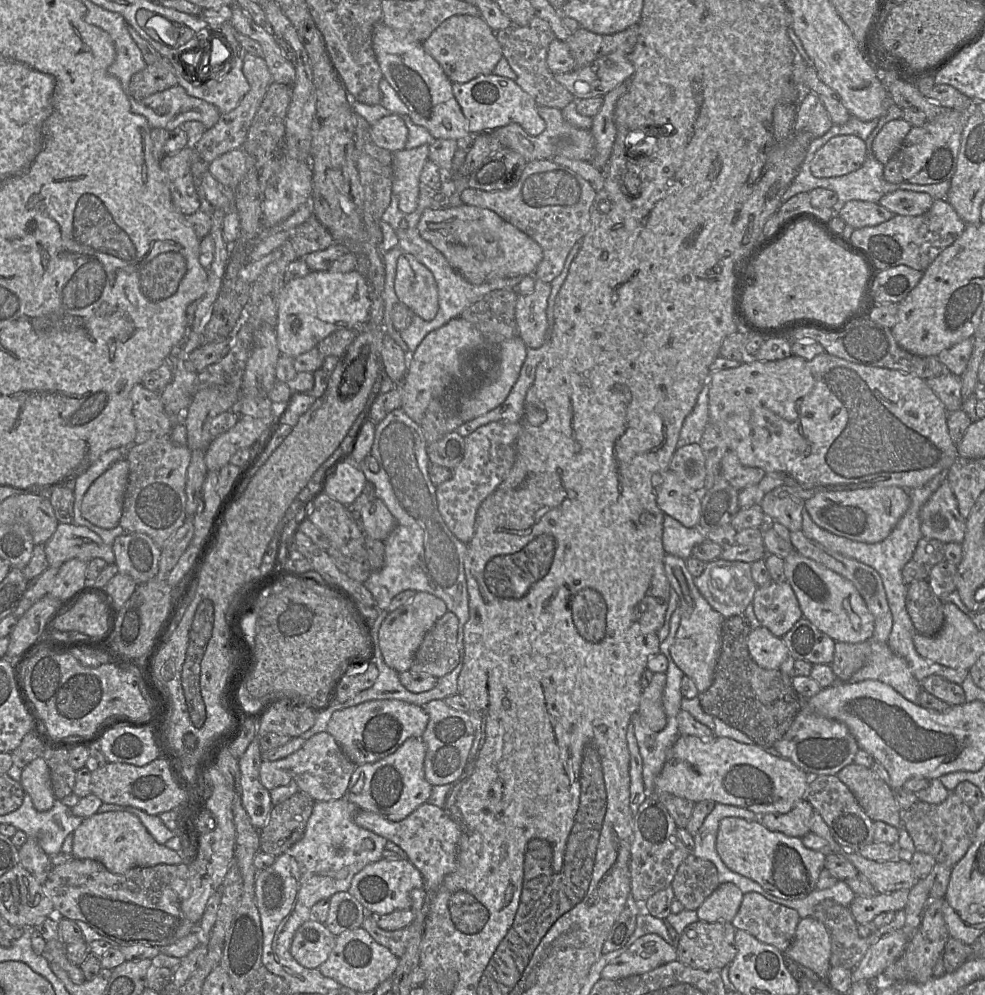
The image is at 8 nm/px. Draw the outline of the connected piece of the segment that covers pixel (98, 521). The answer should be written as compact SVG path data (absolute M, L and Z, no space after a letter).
M122 459L115 462L85 493L80 508L81 515L97 527L117 527L122 515L128 476L128 461Z

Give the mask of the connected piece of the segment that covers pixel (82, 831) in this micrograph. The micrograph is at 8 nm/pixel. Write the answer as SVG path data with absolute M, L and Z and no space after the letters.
M126 811L96 813L83 819L73 832L74 859L91 859L103 864L113 874L124 874L135 867L184 863L180 852L156 842L137 816Z

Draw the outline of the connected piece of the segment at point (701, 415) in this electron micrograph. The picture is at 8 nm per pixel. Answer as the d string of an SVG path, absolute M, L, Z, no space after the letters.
M707 382L699 393L693 410L684 420L677 448L694 443L699 444L703 432L709 423L709 391L710 385Z

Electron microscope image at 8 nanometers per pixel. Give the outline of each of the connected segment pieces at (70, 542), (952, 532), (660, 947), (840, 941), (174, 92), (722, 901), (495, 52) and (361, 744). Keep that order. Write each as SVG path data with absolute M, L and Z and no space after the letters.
M59 523L44 546L50 567L60 568L74 558L86 562L101 558L107 564L115 564L112 546L106 545L96 533L84 526Z
M947 479L932 494L920 510L920 530L923 537L940 542L962 543L966 531L966 519L958 509Z
M646 934L638 938L619 957L610 961L603 968L601 978L618 979L642 974L675 960L675 947L657 934Z
M824 900L815 905L810 917L824 924L829 933L831 943L830 966L853 970L873 944L878 942L883 936L903 929L906 915L904 909L895 912L895 917L892 922L879 927L874 934L867 938L862 938L858 934L858 923L853 918L849 907L844 907L833 900Z
M179 85L141 100L132 96L128 98L132 112L144 116L151 130L162 128L172 131L187 121L201 122L210 129L221 117L216 106L188 95Z
M722 883L696 910L698 919L705 922L732 922L737 914L743 893L733 883Z
M454 15L442 22L422 42L425 51L442 67L453 83L466 83L479 75L492 74L503 57L501 46L494 32L481 15Z
M396 699L370 700L355 706L333 712L327 725L331 734L344 754L356 765L373 763L395 752L405 740L411 737L421 737L427 727L429 716L422 706Z

